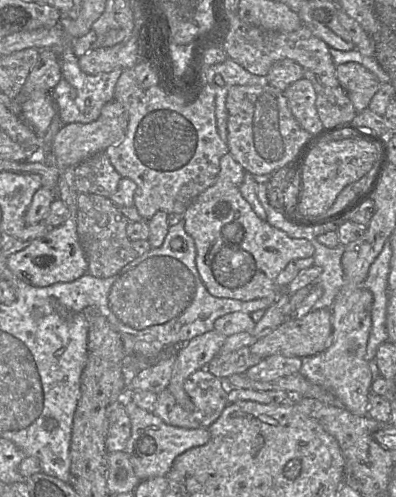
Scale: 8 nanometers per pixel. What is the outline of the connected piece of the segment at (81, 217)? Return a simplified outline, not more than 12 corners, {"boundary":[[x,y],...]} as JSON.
{"boundary":[[77,197],[88,272],[116,275],[139,256],[107,197]]}

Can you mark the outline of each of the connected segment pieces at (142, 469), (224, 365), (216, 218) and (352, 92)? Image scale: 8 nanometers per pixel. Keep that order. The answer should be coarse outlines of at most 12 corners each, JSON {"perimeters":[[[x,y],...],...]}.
{"perimeters":[[[121,403],[131,422],[124,451],[141,481],[166,476],[177,456],[205,445],[208,428],[166,424]],[[242,347],[218,354],[206,369],[225,380],[263,358]],[[227,153],[183,214],[210,294],[275,301],[314,246],[262,220]],[[361,64],[337,65],[336,75],[356,113],[380,87]]]}

